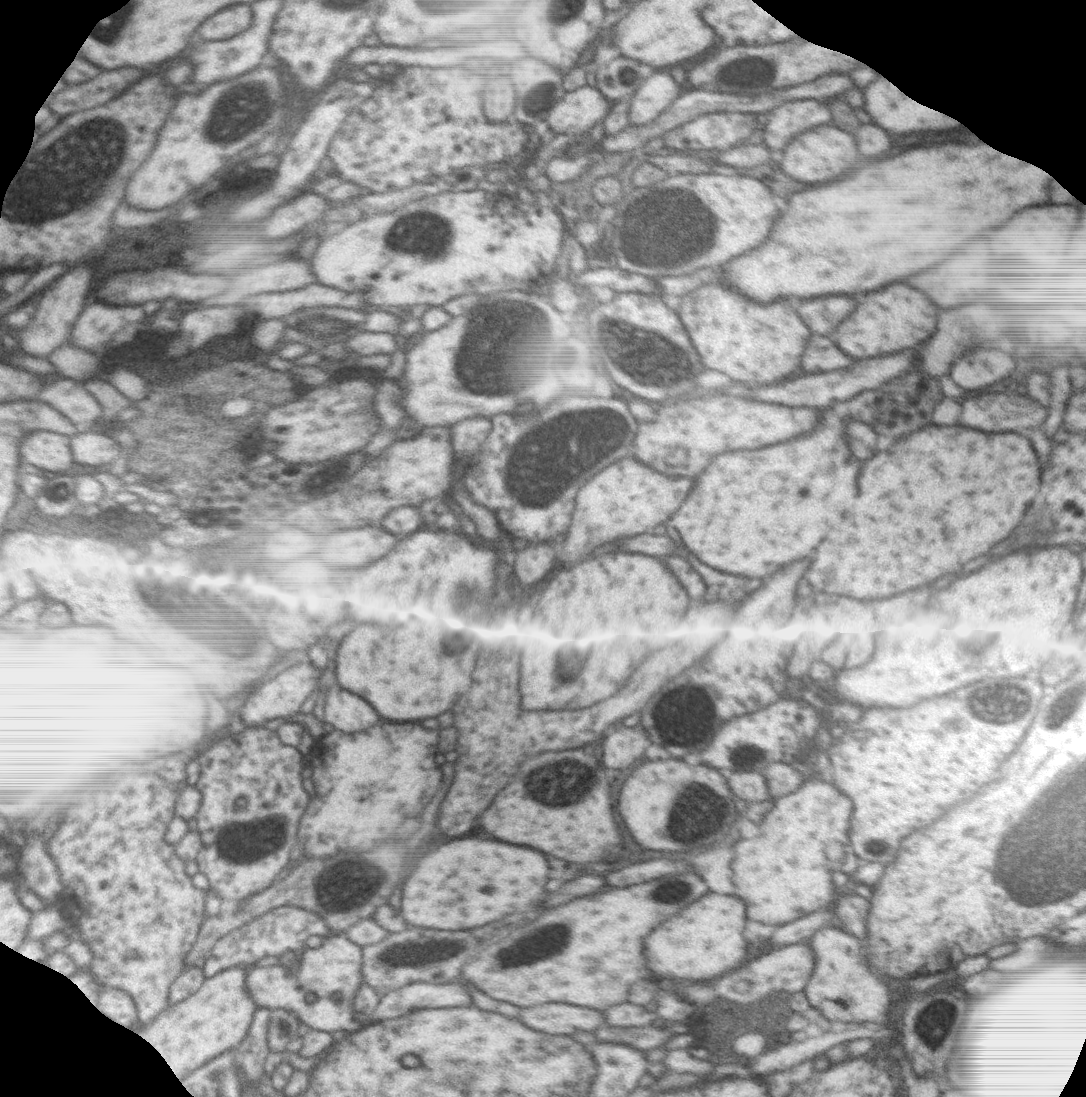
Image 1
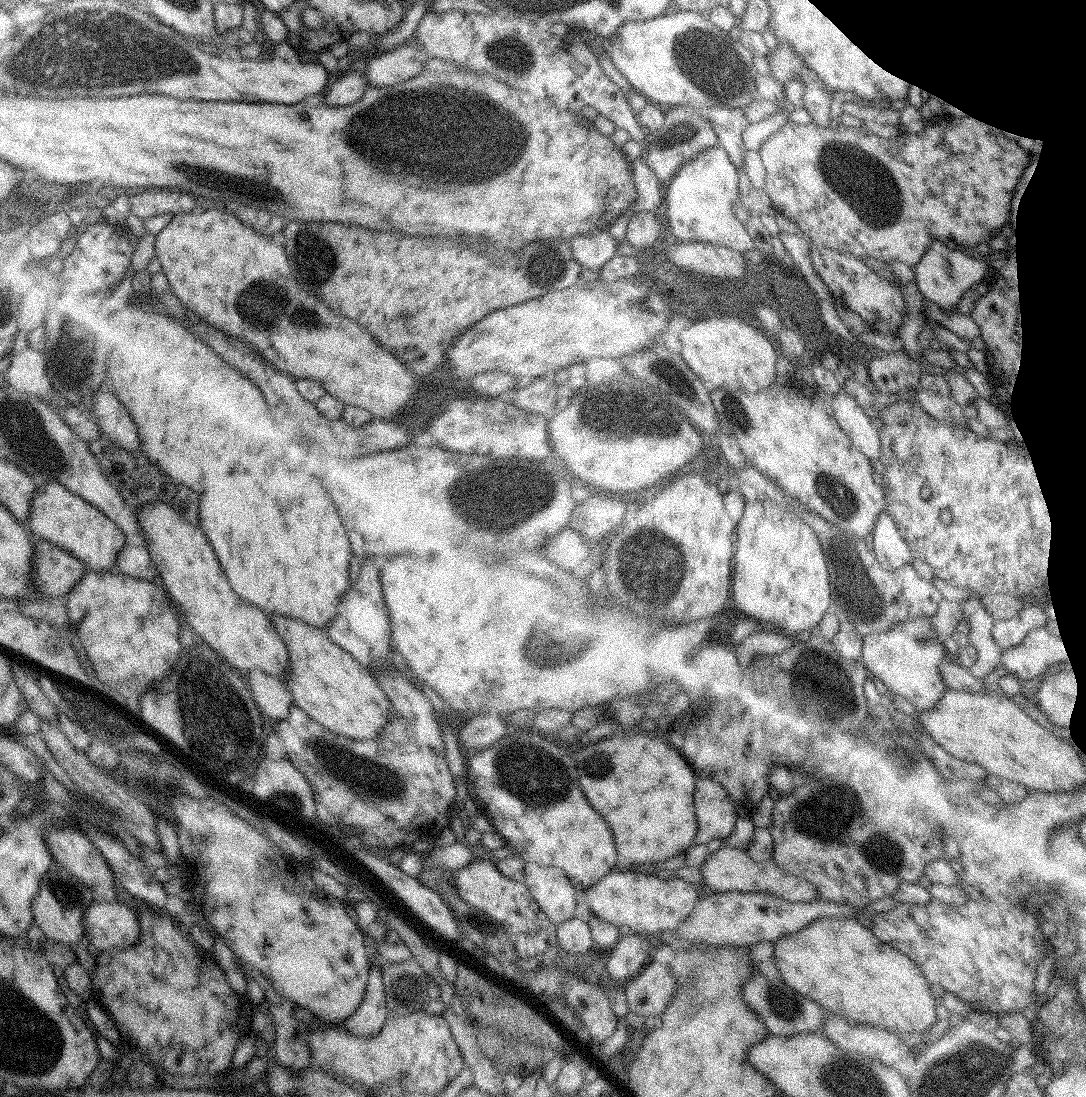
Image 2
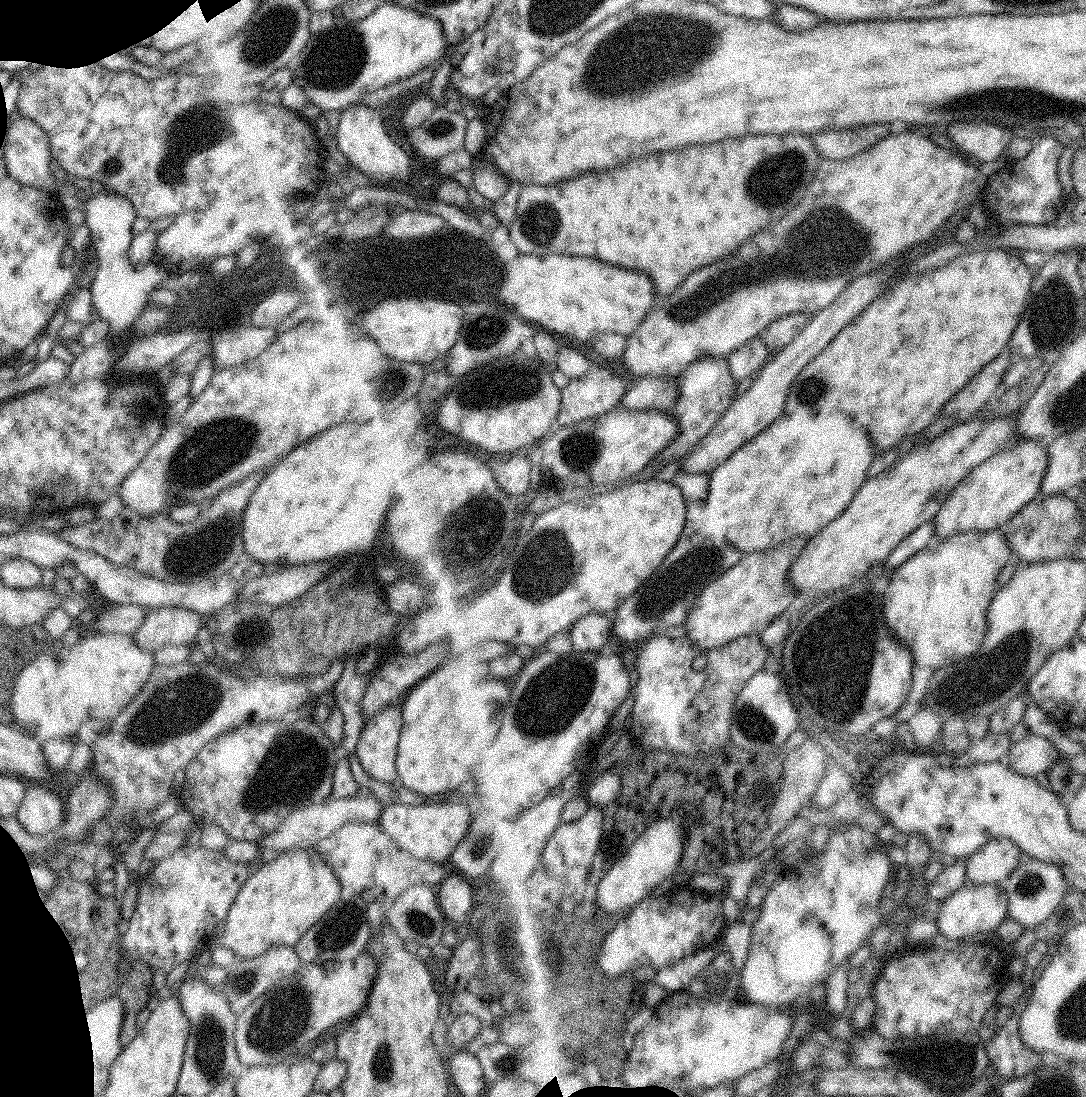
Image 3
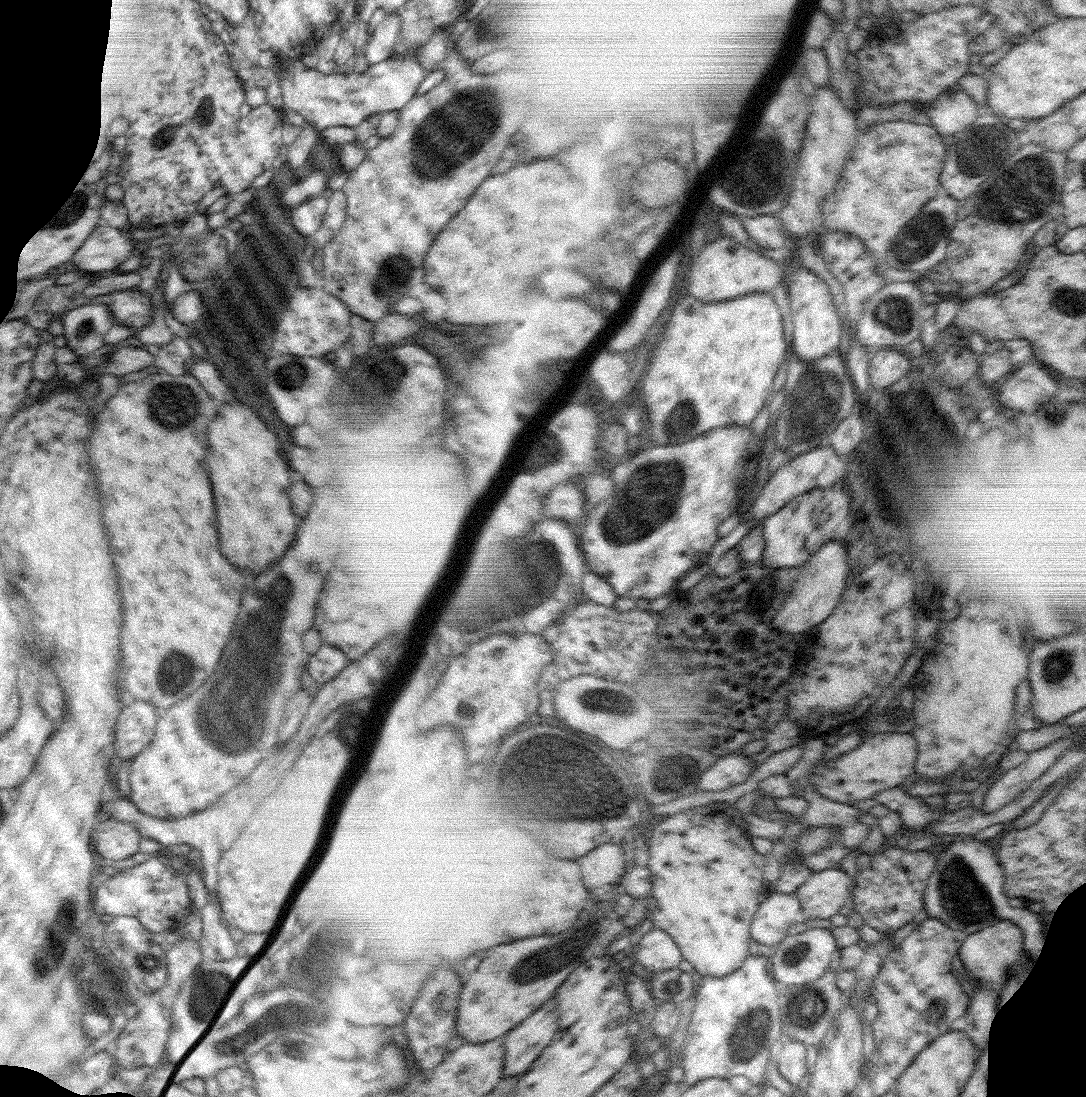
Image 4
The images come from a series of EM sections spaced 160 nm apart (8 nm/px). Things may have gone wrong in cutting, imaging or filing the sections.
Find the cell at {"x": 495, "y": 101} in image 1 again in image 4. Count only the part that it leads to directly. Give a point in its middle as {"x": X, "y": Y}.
{"x": 823, "y": 895}

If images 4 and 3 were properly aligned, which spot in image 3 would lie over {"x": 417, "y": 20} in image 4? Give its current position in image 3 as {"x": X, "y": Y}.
{"x": 47, "y": 425}

